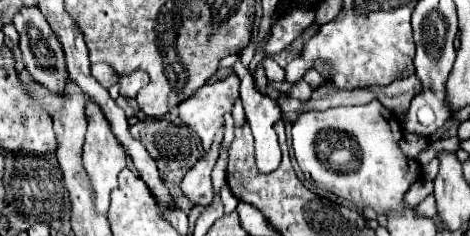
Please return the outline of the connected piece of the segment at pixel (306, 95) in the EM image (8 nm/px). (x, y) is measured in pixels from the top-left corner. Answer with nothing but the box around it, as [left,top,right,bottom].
[288,81,312,101]

